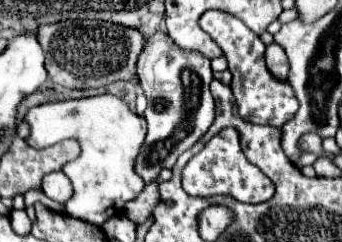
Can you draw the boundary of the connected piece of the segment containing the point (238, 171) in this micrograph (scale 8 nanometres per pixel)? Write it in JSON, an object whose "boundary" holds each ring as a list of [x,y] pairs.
{"boundary":[[[225,128],[216,134],[202,152],[198,152],[182,172],[182,186],[190,196],[232,196],[238,202],[260,204],[272,198],[274,186],[266,174],[262,174],[256,166],[244,160],[244,153],[240,148],[239,133],[234,128]]]}

